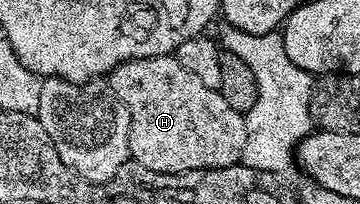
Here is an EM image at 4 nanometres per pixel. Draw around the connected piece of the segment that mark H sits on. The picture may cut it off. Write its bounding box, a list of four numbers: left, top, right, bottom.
[105,54,247,173]

